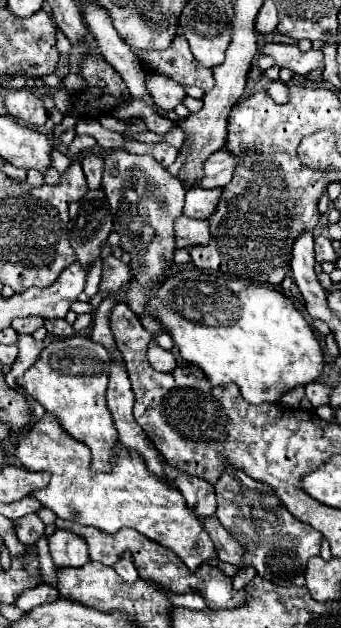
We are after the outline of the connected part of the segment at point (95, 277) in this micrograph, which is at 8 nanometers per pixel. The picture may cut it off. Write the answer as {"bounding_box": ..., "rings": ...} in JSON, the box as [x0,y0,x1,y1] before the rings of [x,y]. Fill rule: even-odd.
{"bounding_box":[84,259,102,298],"rings":[[[101,259],[95,262],[89,269],[87,282],[84,288],[85,294],[92,298],[99,290],[99,284],[102,275],[102,261]]]}

